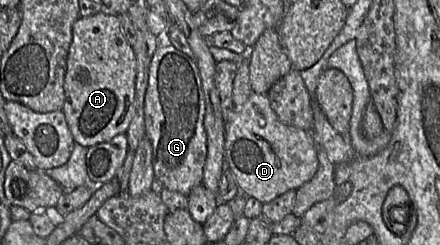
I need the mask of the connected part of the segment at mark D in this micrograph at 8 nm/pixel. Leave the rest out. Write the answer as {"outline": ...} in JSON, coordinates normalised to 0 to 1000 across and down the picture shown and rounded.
{"outline":[[[570,380],[545,437],[530,437],[514,486],[509,576],[511,669],[539,739],[545,784],[605,833],[657,776],[675,776],[702,743],[720,702],[720,584],[709,535],[643,506],[614,433],[605,384]]]}

